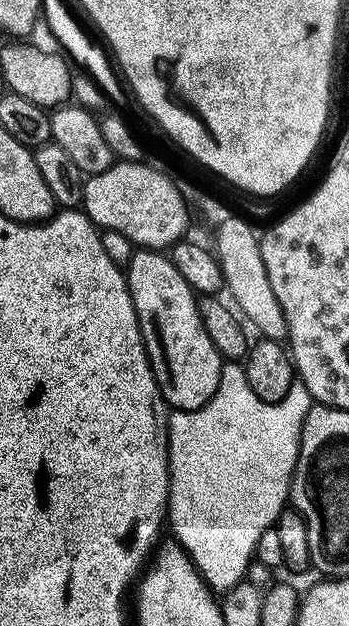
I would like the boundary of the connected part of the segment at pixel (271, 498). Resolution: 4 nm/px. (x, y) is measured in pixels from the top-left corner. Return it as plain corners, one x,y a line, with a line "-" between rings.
228,362
222,370
222,382
218,382
218,394
202,410
173,411
172,417
167,417
170,470
167,523
170,532
172,528
176,535
175,543
186,550
213,592
225,594
245,583
248,570
257,559
256,547
262,536
277,527
280,516
289,507
302,430
313,407
310,390
299,382
290,386
290,394
282,402
262,402
250,387
244,364

